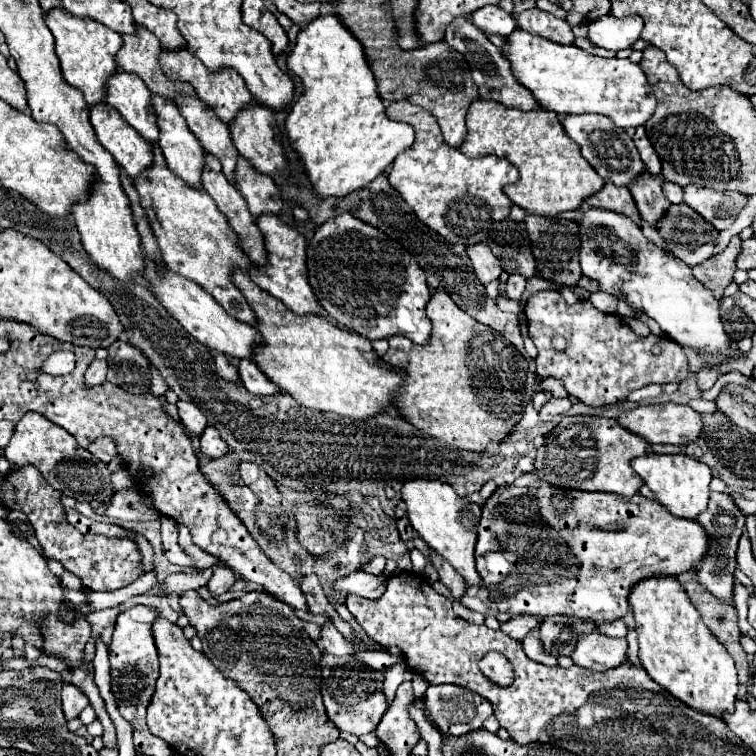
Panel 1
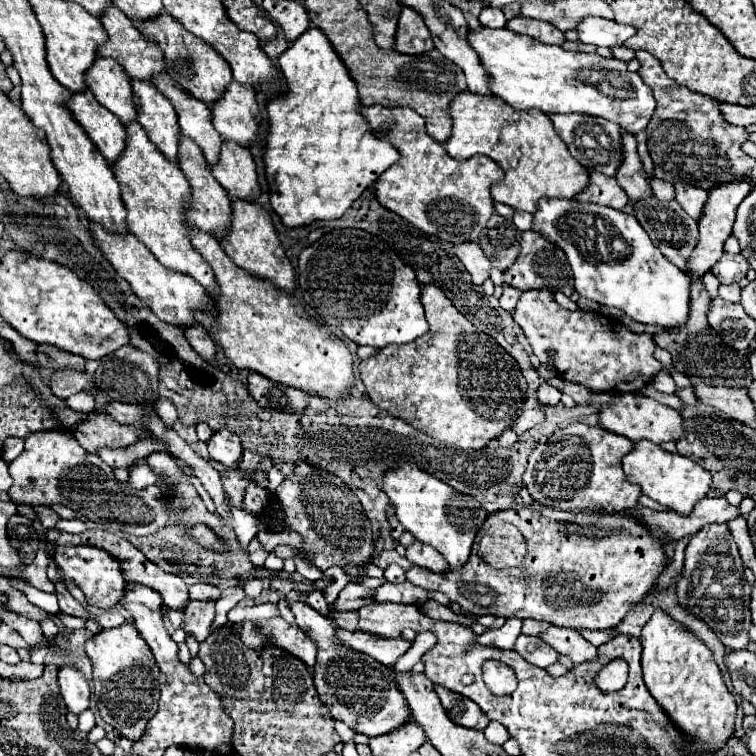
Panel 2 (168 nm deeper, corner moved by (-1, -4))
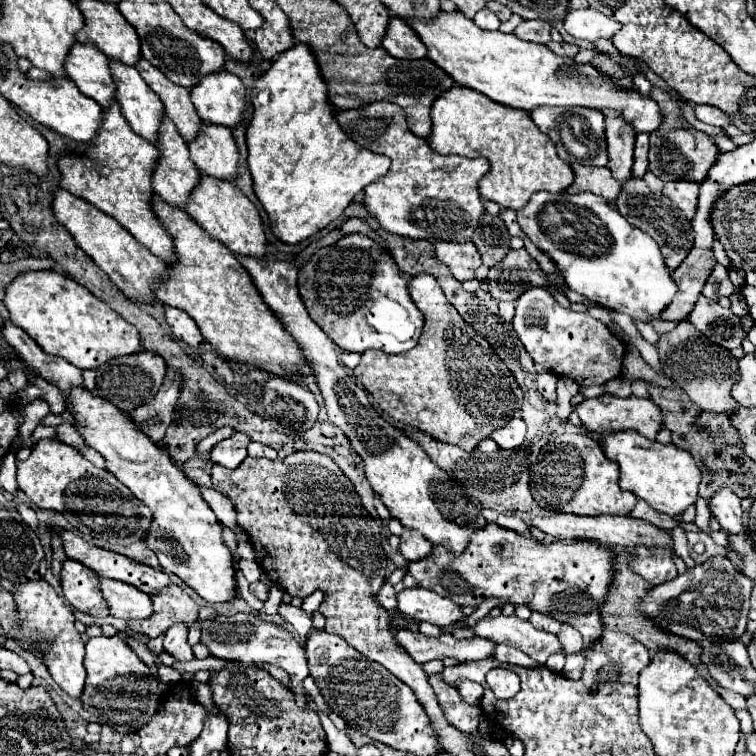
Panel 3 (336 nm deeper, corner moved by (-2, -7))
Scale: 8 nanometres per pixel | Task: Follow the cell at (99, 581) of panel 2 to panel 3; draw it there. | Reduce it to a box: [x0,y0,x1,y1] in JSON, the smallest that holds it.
[59,560,109,618]

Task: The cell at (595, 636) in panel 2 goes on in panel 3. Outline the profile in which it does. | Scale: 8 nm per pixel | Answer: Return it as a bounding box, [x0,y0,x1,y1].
[559,624,585,656]

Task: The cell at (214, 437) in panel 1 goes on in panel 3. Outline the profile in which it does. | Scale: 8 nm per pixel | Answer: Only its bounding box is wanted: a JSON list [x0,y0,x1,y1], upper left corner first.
[211,432,251,470]

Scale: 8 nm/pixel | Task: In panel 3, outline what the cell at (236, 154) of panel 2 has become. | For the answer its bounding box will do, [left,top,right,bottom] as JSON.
[187,122,239,180]

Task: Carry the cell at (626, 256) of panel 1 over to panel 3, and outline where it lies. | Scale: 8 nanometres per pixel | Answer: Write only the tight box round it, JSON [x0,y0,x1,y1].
[517,192,677,322]

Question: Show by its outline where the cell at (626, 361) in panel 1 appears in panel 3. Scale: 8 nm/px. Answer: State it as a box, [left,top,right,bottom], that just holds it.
[513,288,625,386]

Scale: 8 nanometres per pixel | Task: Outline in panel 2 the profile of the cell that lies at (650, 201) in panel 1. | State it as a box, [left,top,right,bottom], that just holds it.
[616,131,652,203]

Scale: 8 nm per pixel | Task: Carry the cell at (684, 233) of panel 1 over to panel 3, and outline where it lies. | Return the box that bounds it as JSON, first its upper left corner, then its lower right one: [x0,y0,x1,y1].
[615,178,693,270]

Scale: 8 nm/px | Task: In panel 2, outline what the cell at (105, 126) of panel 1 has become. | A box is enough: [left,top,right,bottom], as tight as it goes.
[68,91,126,163]

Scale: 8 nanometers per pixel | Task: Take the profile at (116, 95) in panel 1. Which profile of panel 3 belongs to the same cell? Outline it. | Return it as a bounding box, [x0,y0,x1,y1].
[65,42,115,106]

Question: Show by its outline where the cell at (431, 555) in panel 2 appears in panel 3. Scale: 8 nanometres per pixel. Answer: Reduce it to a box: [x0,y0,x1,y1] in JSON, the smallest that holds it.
[399,530,433,562]

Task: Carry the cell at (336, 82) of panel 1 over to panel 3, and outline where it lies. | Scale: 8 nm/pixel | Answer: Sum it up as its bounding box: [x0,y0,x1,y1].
[245,44,391,244]

